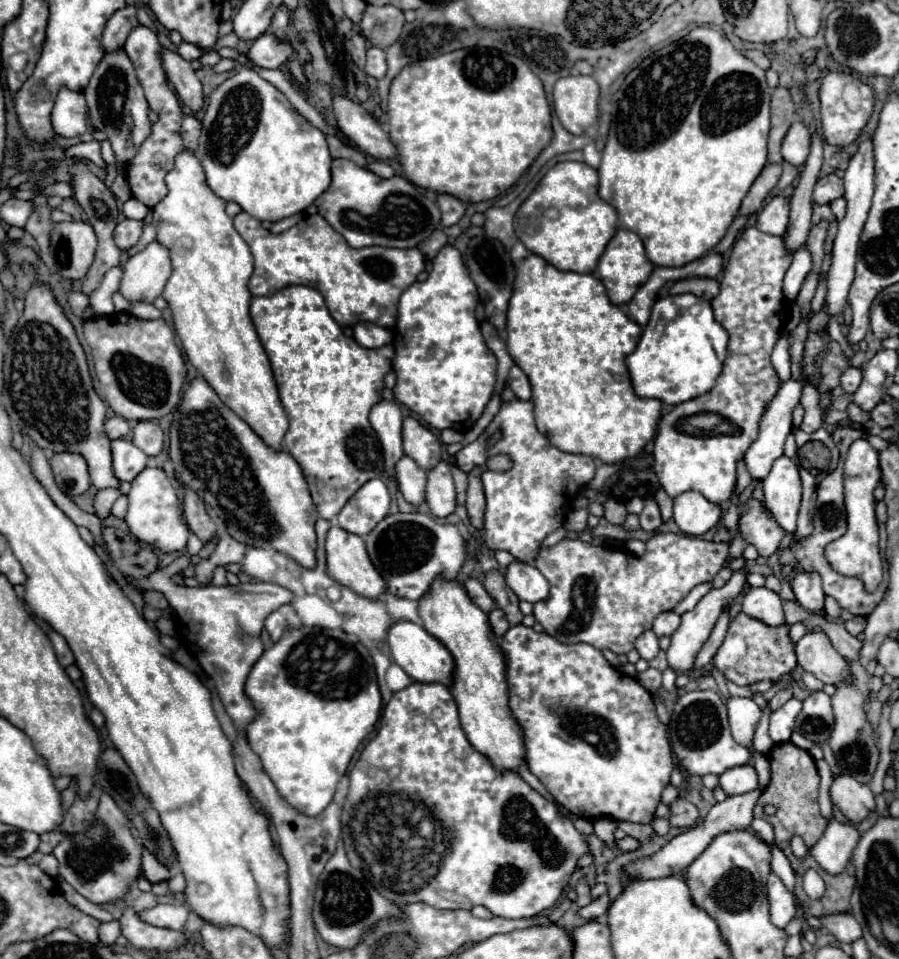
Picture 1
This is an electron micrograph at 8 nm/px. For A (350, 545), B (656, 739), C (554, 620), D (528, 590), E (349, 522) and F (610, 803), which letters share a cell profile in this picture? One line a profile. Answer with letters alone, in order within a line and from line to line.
A
B F
C
D
E

